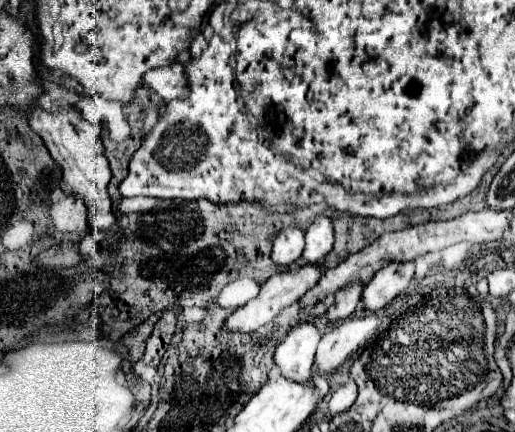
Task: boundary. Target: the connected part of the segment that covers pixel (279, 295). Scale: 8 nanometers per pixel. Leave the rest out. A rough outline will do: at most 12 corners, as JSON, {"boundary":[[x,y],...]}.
{"boundary":[[302,265],[272,275],[250,303],[226,321],[248,333],[298,303],[322,273]]}

